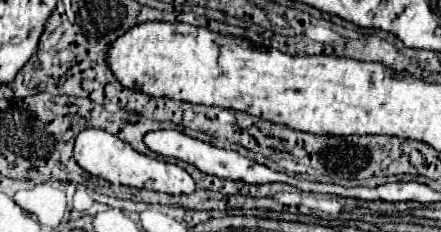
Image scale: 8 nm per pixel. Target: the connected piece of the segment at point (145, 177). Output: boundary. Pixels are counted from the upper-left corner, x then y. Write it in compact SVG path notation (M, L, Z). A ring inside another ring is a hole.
M86 128L84 132L78 134L74 146L74 158L86 172L100 176L112 184L146 188L146 190L166 192L166 194L192 194L196 188L192 176L184 168L170 162L162 162L158 158L138 154L132 146L126 146L126 142L122 142L114 134L96 128Z

